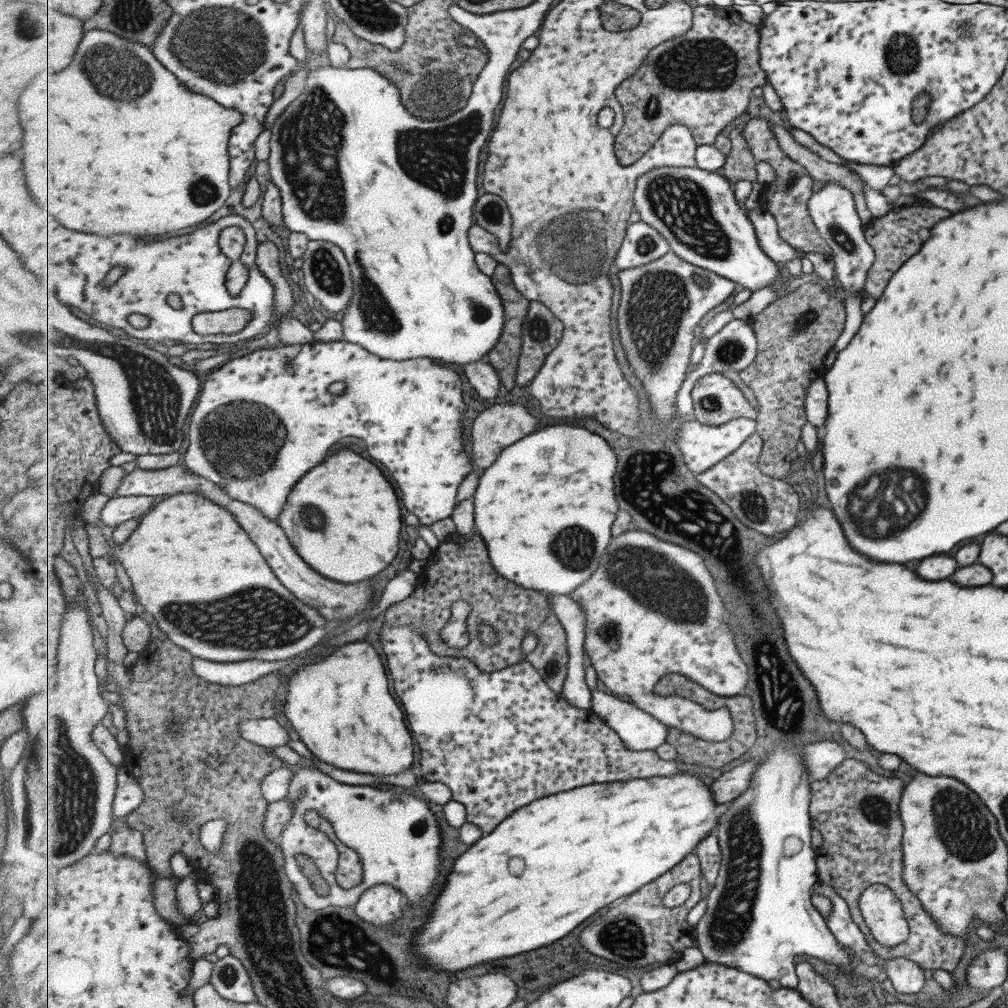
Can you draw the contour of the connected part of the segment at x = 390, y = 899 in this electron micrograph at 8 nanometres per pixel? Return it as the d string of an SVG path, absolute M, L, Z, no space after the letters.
M390 884L373 886L361 895L360 901L354 906L359 918L376 926L391 926L399 918L403 918L403 898L406 896Z

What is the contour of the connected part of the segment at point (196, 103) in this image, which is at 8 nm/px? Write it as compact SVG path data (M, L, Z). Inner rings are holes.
M108 30L86 31L76 54L77 62L73 62L73 66L69 66L69 70L63 70L61 74L37 74L27 84L27 88L21 92L21 96L17 98L19 124L23 128L23 144L21 144L23 158L21 160L23 160L23 172L25 172L23 174L25 186L39 210L43 208L45 214L51 212L51 208L57 210L57 218L61 218L61 224L69 226L71 230L87 232L87 234L101 234L101 236L115 236L115 234L163 236L163 234L179 232L183 228L205 224L225 204L225 200L231 194L231 162L228 148L232 130L243 123L241 111L223 106L214 98L189 90L189 87L186 87L173 71L166 69L153 56L151 50L152 47L131 40L127 41L127 38L121 38L120 35Z

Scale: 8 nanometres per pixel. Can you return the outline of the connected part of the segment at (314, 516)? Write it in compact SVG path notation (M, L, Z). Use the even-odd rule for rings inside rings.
M345 449L301 480L278 524L305 562L334 581L355 584L374 578L401 550L403 512L393 484L367 457Z

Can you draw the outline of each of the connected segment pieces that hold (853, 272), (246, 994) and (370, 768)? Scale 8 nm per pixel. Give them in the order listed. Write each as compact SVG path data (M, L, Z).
M827 181L807 199L806 209L819 237L824 240L833 259L834 275L843 290L860 295L867 270L873 264L874 253L867 245L864 225L858 217L852 192L840 187L835 181Z
M233 955L221 958L214 964L211 983L228 1000L239 1003L257 1001L256 989L247 967Z
M364 640L359 644L339 647L311 665L297 665L298 672L287 680L283 713L311 754L336 768L377 776L393 776L407 772L415 762L415 740L407 728L405 714L389 690L389 676L384 660Z

